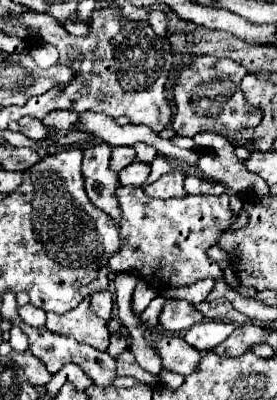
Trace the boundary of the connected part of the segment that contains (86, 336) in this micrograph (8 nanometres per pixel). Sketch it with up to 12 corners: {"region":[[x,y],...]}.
{"region":[[88,297],[64,315],[48,313],[46,329],[72,335],[98,351],[110,343],[108,323]]}

